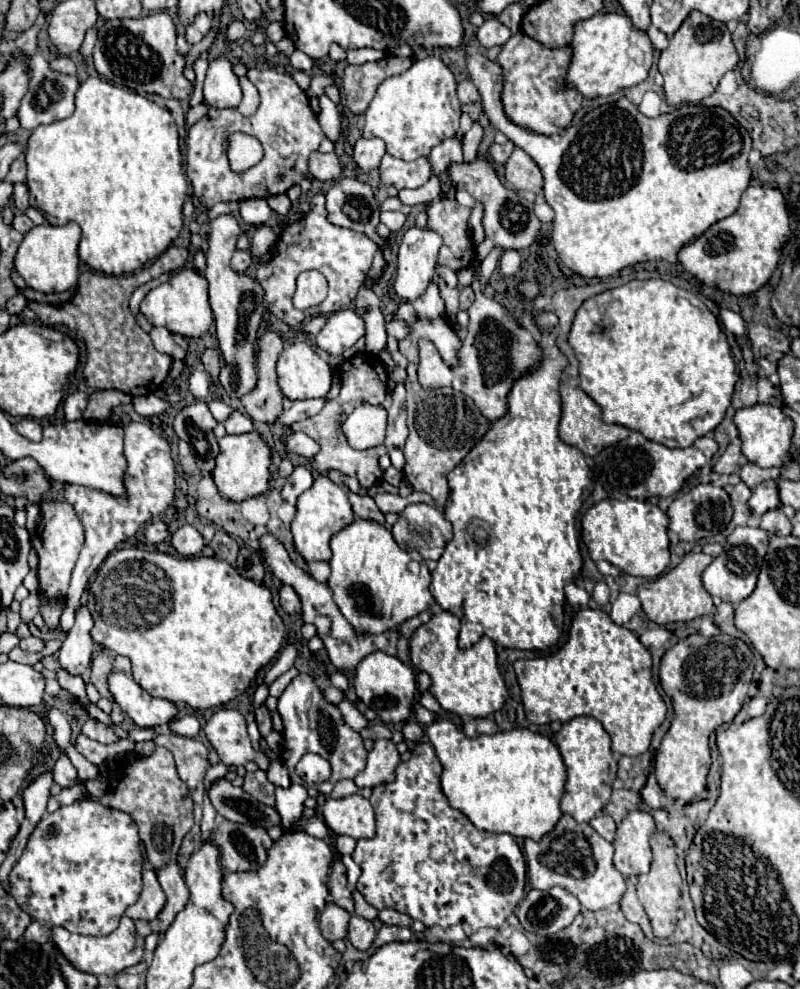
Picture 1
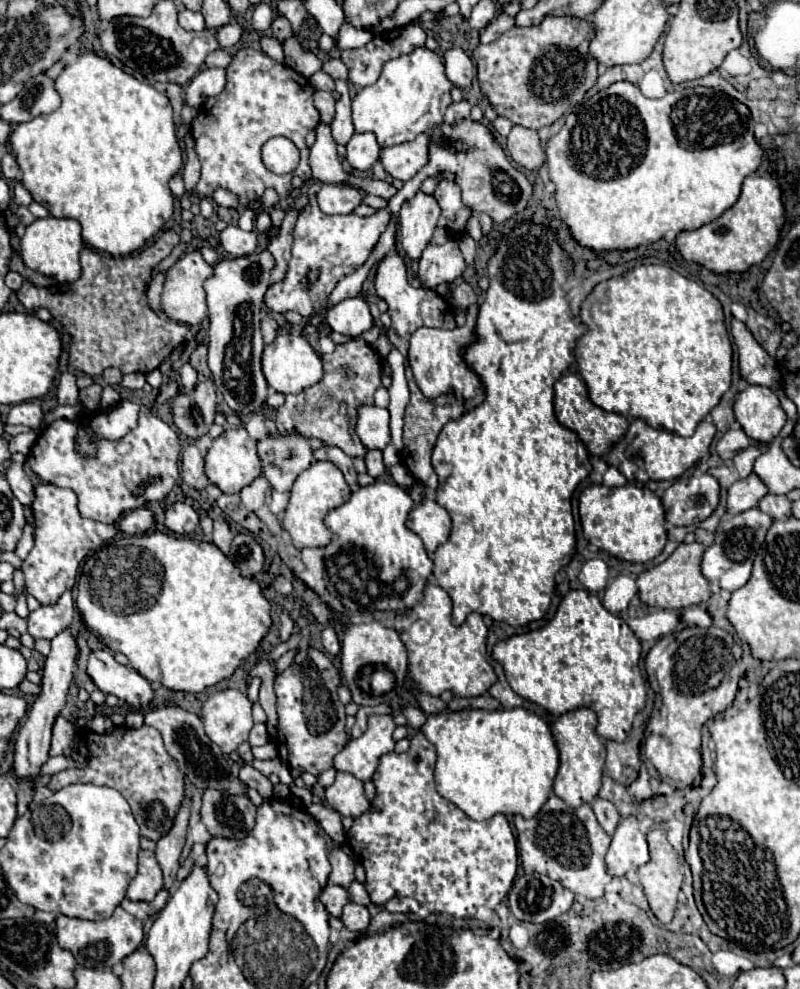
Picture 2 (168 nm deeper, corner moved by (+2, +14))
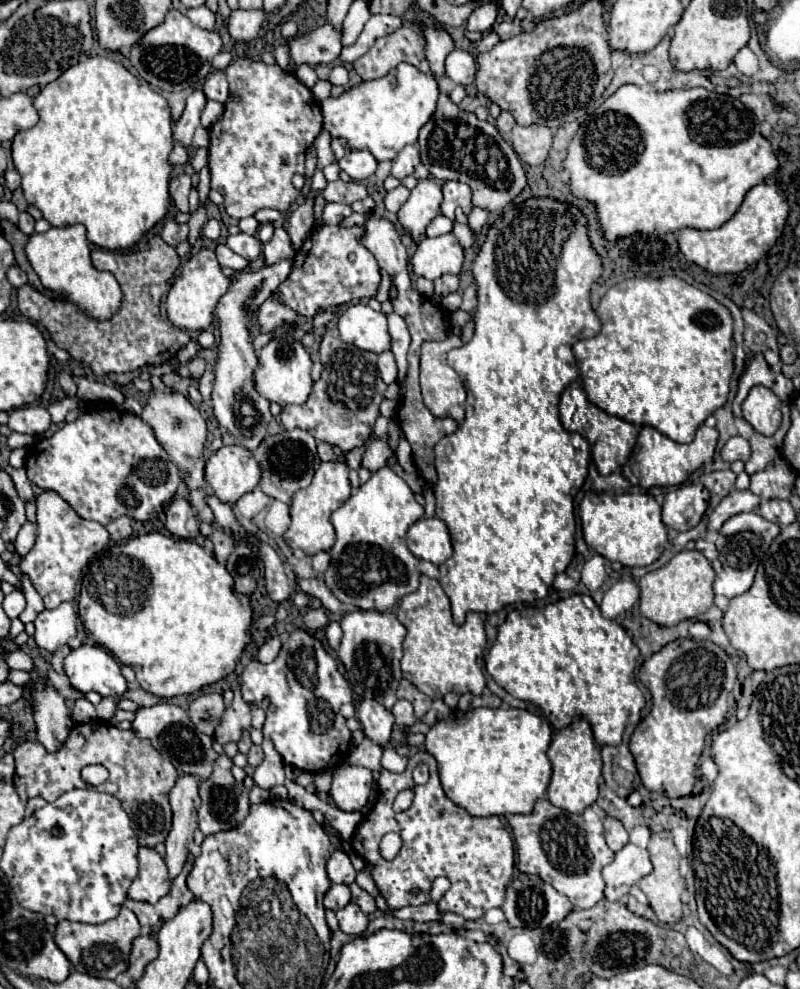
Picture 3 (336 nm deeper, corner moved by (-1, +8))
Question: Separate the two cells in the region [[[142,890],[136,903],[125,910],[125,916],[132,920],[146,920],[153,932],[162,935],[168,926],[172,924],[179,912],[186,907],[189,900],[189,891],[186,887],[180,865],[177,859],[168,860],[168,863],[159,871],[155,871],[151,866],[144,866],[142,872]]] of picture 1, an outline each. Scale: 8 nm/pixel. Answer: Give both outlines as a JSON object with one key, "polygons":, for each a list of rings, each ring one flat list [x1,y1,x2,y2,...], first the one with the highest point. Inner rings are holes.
{"polygons":[[[176,858,168,860,163,868,156,871,156,875,160,886,166,893,167,900,162,911,154,920,149,921,149,925,154,933,157,932,157,934,162,935,179,912,186,907,189,900,189,891]],[[144,866,142,872,142,890,136,903,125,910,125,916,132,920,152,921,164,908,166,904,166,893,151,866]]]}

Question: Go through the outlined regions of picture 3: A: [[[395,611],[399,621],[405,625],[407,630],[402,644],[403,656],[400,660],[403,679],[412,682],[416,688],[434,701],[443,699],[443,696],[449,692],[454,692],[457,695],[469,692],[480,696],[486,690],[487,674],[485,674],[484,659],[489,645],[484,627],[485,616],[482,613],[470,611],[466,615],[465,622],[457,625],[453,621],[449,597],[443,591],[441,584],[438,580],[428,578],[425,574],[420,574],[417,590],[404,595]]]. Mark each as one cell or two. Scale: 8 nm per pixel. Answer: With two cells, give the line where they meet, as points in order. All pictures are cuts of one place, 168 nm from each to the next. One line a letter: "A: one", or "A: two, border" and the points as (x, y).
A: one

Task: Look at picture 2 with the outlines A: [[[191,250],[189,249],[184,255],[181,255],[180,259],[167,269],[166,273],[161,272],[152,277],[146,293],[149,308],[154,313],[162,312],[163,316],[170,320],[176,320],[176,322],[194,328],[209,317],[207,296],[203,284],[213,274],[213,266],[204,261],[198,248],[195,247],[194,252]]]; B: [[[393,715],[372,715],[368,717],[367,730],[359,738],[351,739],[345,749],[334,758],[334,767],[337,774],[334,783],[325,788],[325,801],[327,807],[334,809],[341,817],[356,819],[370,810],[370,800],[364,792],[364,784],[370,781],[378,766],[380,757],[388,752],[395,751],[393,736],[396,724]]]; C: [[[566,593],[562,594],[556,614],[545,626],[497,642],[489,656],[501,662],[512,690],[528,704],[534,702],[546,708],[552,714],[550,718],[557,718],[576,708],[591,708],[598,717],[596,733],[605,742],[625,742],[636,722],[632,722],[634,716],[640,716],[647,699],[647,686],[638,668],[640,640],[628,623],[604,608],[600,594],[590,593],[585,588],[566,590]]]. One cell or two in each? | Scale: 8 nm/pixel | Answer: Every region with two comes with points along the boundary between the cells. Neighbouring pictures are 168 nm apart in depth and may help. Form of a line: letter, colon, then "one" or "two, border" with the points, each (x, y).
A: two, border (165, 273), (158, 304), (160, 311)
B: two, border (337, 771), (351, 773), (362, 783)
C: one

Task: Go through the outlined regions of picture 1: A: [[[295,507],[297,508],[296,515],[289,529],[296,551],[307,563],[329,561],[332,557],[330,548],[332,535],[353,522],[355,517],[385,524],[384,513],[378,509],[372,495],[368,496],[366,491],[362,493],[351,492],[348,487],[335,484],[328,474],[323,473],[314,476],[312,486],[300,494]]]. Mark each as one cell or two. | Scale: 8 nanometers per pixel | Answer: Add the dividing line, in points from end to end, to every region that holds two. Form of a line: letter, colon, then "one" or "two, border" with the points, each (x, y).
A: two, border (345, 487), (344, 491), (348, 503), (355, 516)

